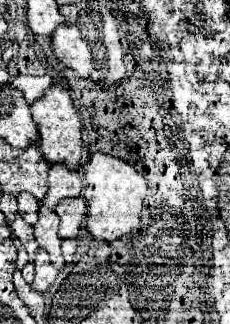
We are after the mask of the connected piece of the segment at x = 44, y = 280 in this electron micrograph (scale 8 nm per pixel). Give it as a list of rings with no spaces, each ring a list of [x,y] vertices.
[[[39,249],[39,253],[35,255],[35,279],[31,283],[31,289],[37,293],[45,293],[53,285],[57,273],[59,269],[53,267],[49,255],[43,249]]]

